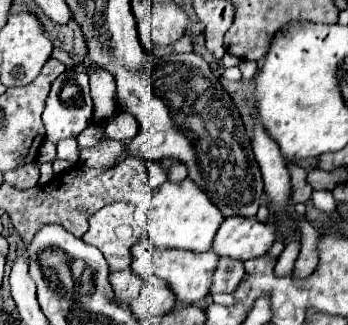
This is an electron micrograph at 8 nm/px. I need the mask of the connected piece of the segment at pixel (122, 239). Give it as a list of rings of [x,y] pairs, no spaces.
[[[114,202],[90,218],[90,230],[82,240],[96,246],[114,272],[130,266],[130,248],[140,236],[142,230],[134,230],[134,208],[128,202]]]

